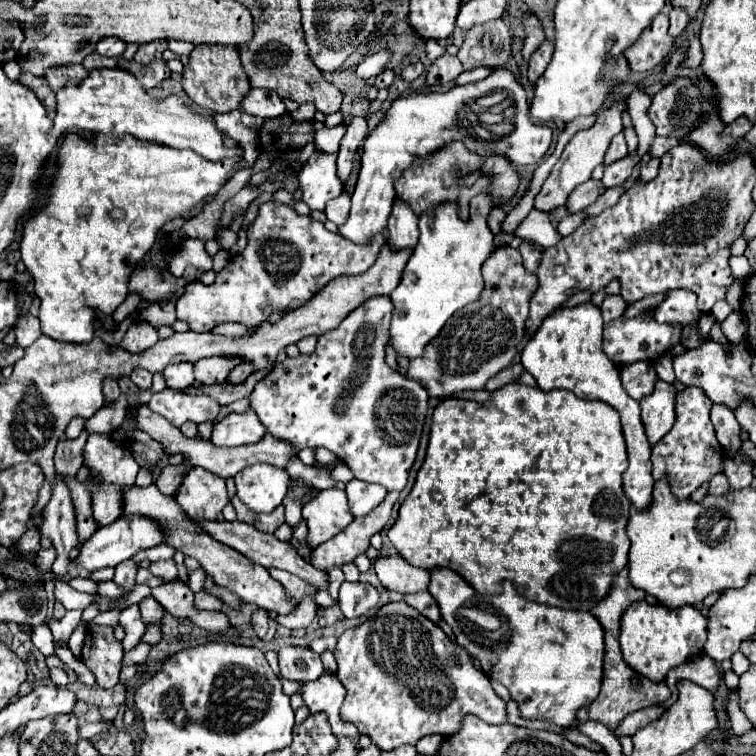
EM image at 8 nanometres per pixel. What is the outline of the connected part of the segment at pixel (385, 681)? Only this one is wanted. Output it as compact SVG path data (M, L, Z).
M389 602L361 626L345 630L333 654L339 666L337 678L347 688L341 718L345 722L353 722L359 732L367 734L381 750L393 750L401 744L415 744L427 734L451 736L461 728L465 714L475 714L487 724L505 724L509 720L507 702L495 694L489 678L473 666L471 656L449 640L439 626L405 602Z

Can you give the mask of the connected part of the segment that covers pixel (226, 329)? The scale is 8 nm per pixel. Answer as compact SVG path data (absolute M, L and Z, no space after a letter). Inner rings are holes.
M225 322L225 324L219 324L213 328L215 334L223 334L223 336L245 336L245 334L251 334L253 328L247 328L247 326L241 326L241 324L233 324L233 322Z

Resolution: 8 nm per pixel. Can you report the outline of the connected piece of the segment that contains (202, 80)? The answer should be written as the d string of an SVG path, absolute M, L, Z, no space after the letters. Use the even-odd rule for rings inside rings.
M199 44L189 56L189 64L183 70L183 90L187 96L201 108L209 108L213 112L229 112L239 108L241 96L249 92L249 78L239 58L237 46L221 46L221 44Z

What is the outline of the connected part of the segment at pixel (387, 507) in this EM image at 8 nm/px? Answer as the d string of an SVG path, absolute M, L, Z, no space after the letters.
M387 492L383 504L371 510L363 518L355 518L343 532L329 538L325 544L319 544L311 550L311 564L317 570L329 572L331 568L341 568L343 564L353 562L359 554L365 554L373 534L381 532L391 518L391 508L397 502L399 492Z

